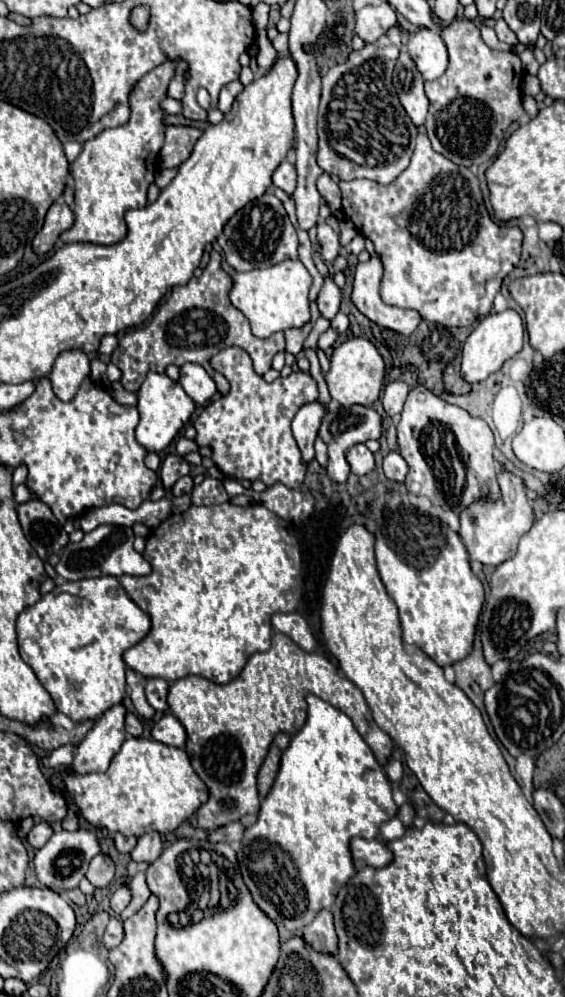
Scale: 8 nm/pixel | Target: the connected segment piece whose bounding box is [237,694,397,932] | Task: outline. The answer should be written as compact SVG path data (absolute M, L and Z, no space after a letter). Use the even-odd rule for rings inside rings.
M307 694L305 700L307 722L283 750L275 784L261 804L257 822L245 830L241 850L237 852L253 900L269 918L273 918L273 922L285 926L289 932L301 930L319 910L331 908L339 888L355 874L353 860L349 858L349 840L353 836L377 838L381 824L397 814L391 782L351 718L313 694Z

